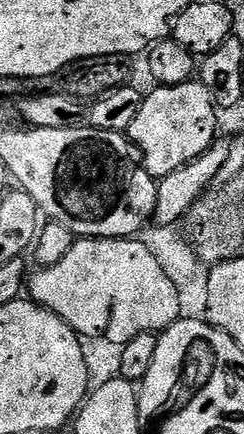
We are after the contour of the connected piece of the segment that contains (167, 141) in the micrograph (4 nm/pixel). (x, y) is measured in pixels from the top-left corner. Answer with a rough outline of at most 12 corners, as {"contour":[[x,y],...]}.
{"contour":[[201,80],[145,94],[128,137],[161,179],[219,127]]}

